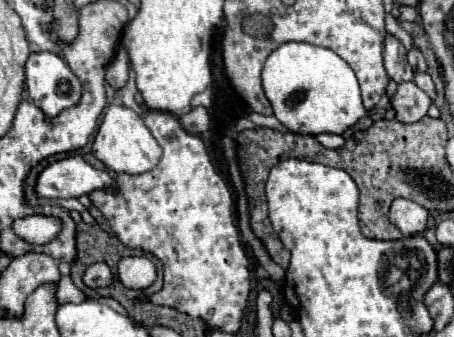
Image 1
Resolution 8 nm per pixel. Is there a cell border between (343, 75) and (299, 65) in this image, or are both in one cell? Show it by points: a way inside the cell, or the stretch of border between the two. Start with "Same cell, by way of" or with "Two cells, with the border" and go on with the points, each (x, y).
Same cell, by way of (321, 67)

